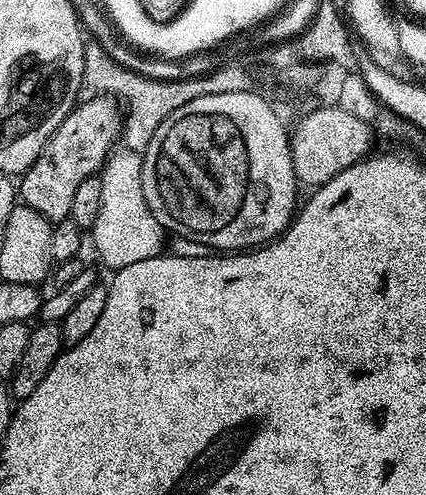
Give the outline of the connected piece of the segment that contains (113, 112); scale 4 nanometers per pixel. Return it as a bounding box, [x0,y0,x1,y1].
[17,96,123,224]

